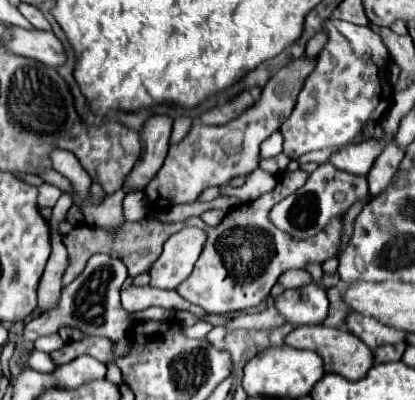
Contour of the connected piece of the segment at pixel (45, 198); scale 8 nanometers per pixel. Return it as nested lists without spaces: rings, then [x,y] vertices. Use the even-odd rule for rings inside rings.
[[[48,184],[48,193],[40,193],[38,194],[38,205],[41,208],[53,208],[54,204],[56,204],[56,200],[60,198],[60,190],[56,188],[56,186],[50,186]]]

